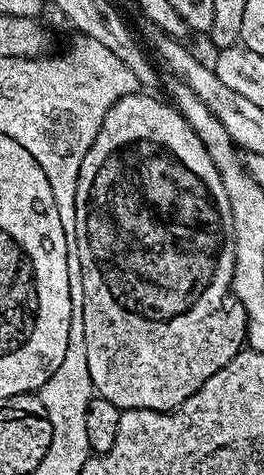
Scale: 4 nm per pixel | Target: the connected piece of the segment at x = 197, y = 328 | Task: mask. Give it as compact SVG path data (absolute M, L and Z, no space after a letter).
M142 95L126 96L120 102L116 102L112 106L112 110L108 110L108 114L102 119L102 125L96 134L96 142L92 142L88 154L84 154L84 162L80 162L80 178L76 182L76 246L80 246L80 266L82 267L82 285L84 286L84 346L88 350L88 374L92 378L97 395L103 396L105 400L123 410L135 408L136 410L171 412L178 405L183 404L185 400L192 398L192 394L196 394L196 390L200 390L200 386L204 386L204 382L208 382L208 378L212 378L212 374L216 374L216 370L228 366L228 362L232 362L232 358L237 352L243 351L246 340L246 321L242 318L234 321L226 313L226 295L228 297L231 295L234 283L234 223L232 222L232 210L228 202L228 194L224 190L224 182L204 146L204 142L200 142L200 138L192 130L192 126L188 126L188 122L178 113L173 103L166 101L165 104L164 101L157 100L154 96Z

